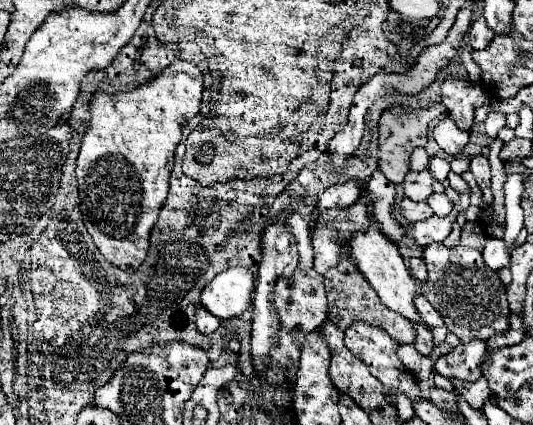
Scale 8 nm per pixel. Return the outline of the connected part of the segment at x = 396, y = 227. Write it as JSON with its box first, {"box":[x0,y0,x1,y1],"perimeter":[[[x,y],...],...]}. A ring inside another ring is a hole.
{"box":[357,170,405,244],"perimeter":[[[379,170],[373,172],[371,180],[367,182],[367,196],[369,200],[359,198],[357,204],[371,204],[375,212],[375,224],[383,228],[383,234],[387,240],[393,240],[393,244],[399,244],[405,236],[405,228],[395,220],[393,216],[393,204],[395,204],[395,184],[391,184]]]}

